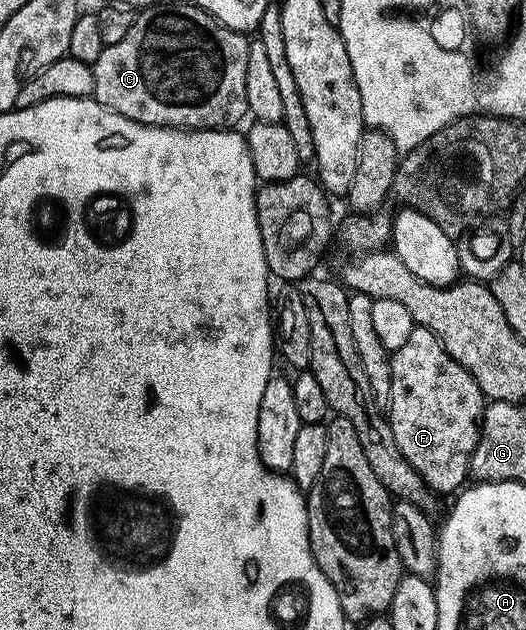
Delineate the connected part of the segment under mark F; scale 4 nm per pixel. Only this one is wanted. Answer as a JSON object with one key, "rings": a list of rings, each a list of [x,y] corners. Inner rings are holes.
{"rings":[[[415,325],[409,340],[391,354],[391,375],[393,392],[385,414],[401,456],[413,464],[436,495],[454,495],[468,481],[471,457],[477,448],[485,405],[481,388],[468,370],[445,352],[439,337],[424,326]]]}

